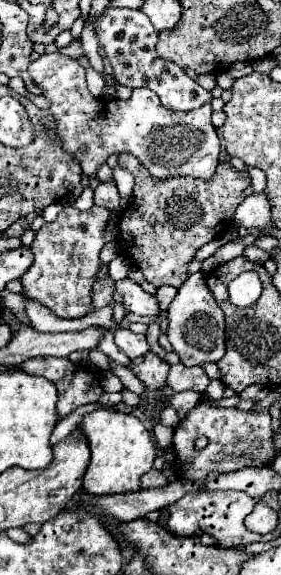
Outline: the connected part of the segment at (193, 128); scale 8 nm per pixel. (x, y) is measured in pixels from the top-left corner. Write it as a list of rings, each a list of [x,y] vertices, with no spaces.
[[[62,53],[40,55],[30,63],[28,73],[42,87],[44,97],[52,101],[50,113],[56,119],[56,131],[66,151],[72,151],[86,175],[94,175],[96,169],[106,163],[110,153],[130,151],[140,163],[160,179],[188,175],[208,179],[220,161],[220,137],[212,125],[212,107],[204,105],[190,113],[176,113],[164,109],[160,99],[150,89],[134,89],[128,101],[122,99],[96,99],[86,89],[86,69],[80,61]]]

